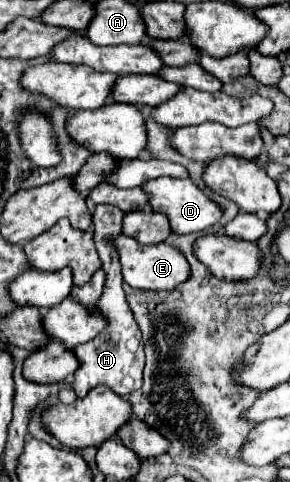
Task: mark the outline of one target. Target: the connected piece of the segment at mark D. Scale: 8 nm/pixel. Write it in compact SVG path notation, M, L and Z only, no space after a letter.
M155 178L155 180L149 180L147 184L143 184L141 188L151 196L151 208L155 212L165 212L169 216L171 228L177 234L203 232L203 230L211 228L213 224L217 224L221 220L221 216L223 216L221 206L215 200L207 198L205 192L199 190L199 186L191 178L185 178L185 180L179 180L179 178Z

